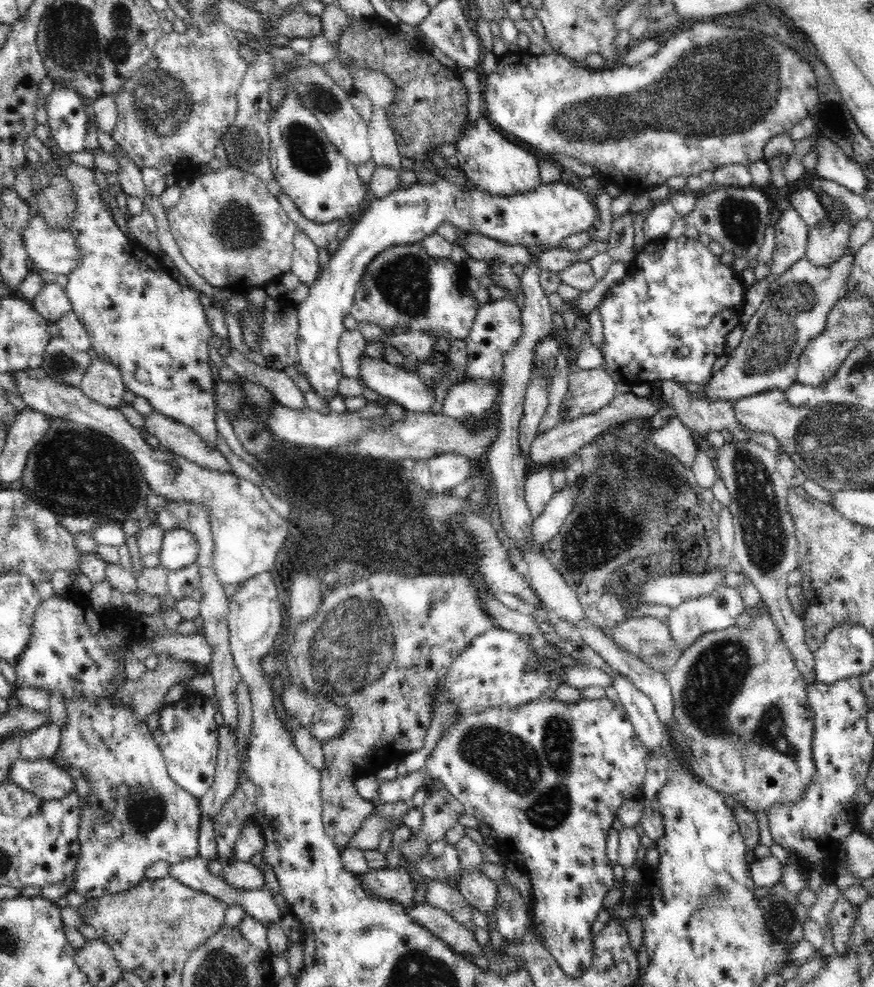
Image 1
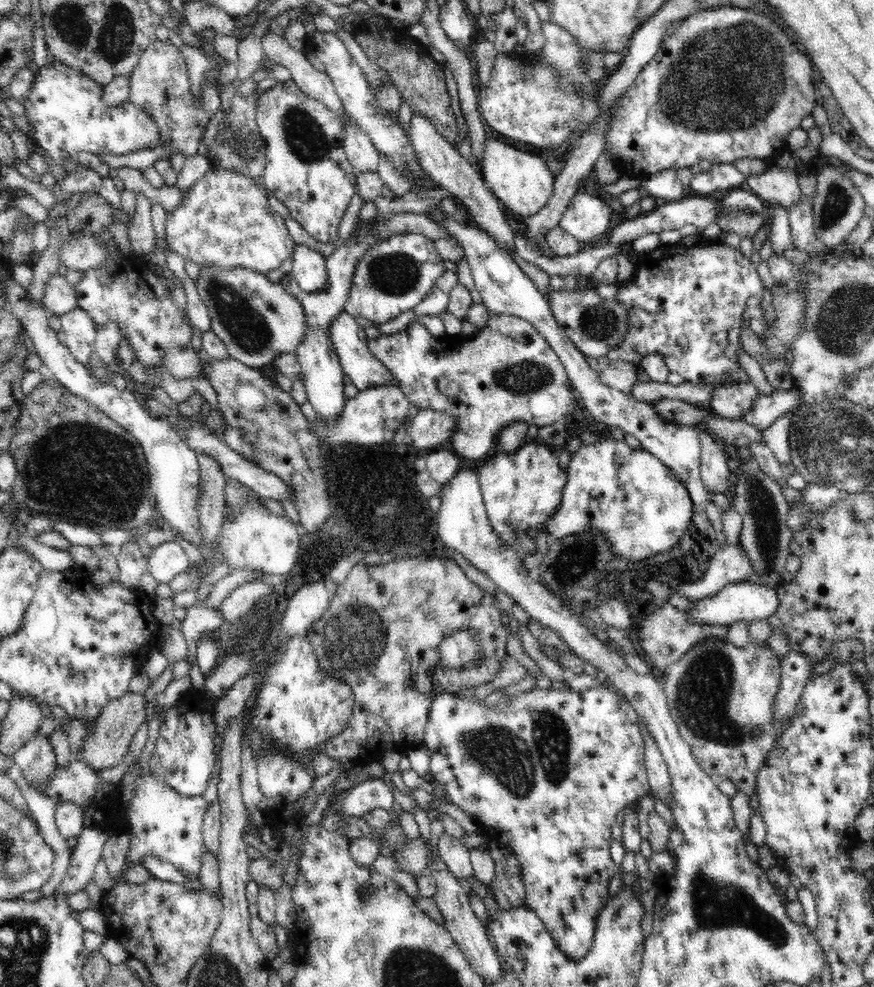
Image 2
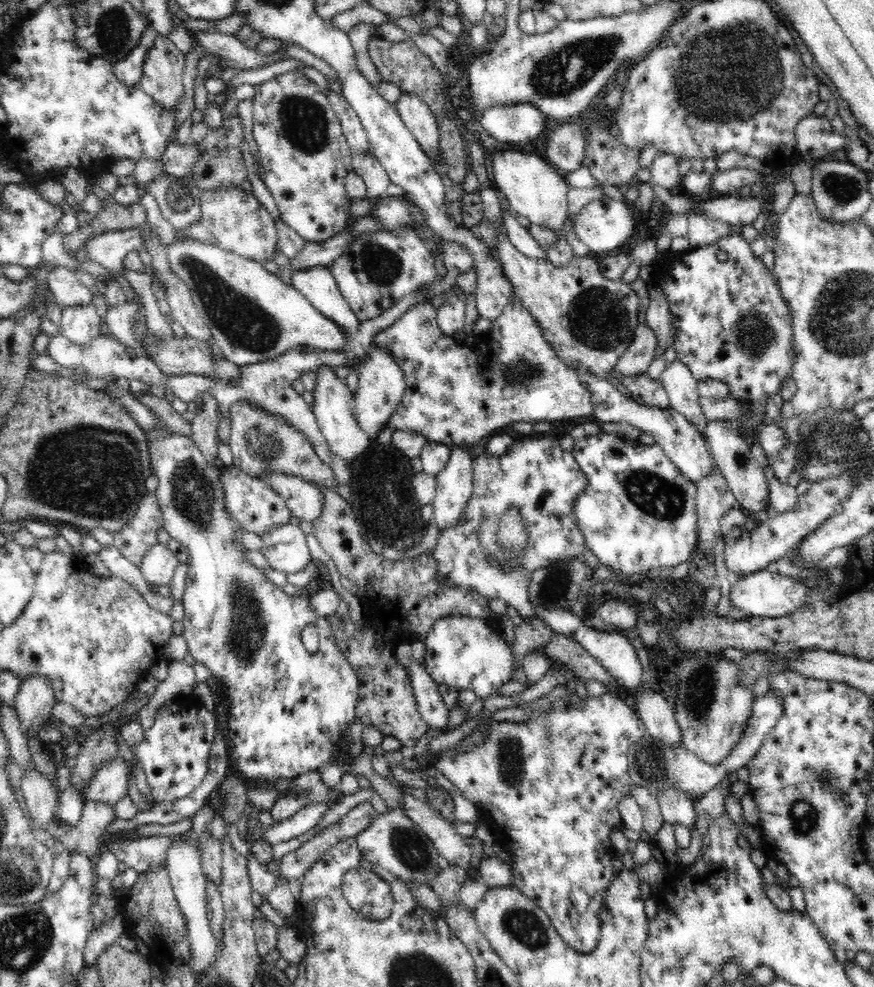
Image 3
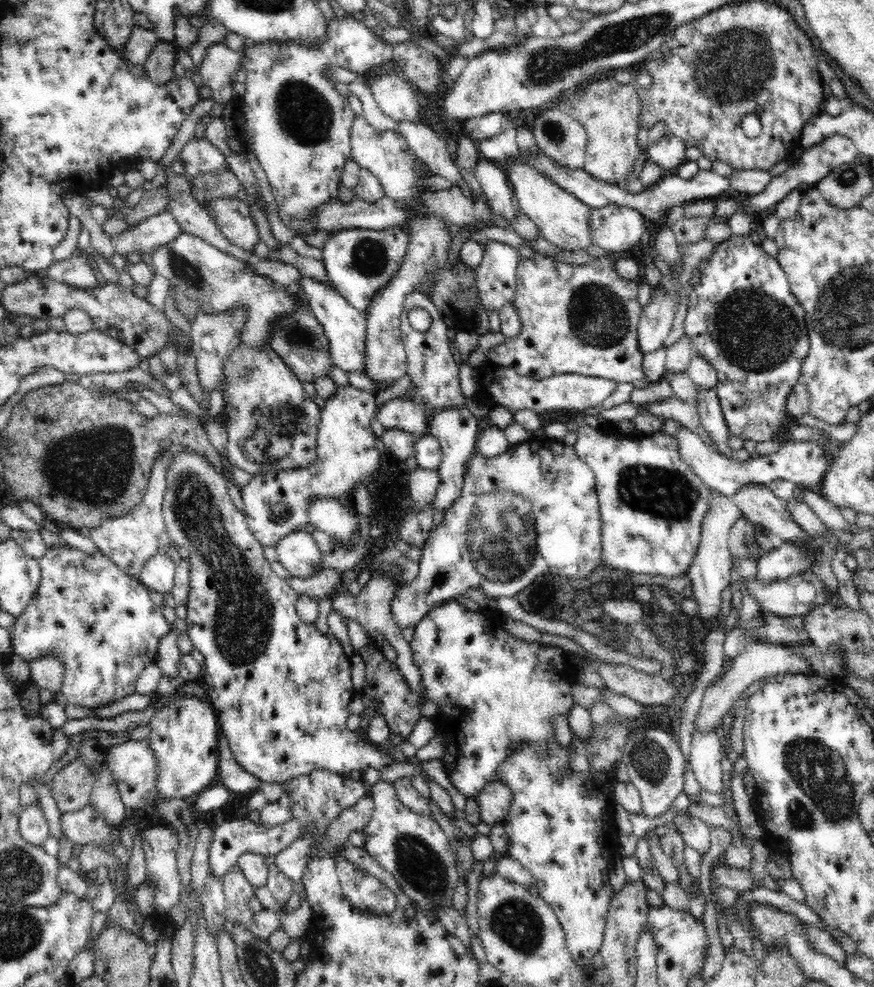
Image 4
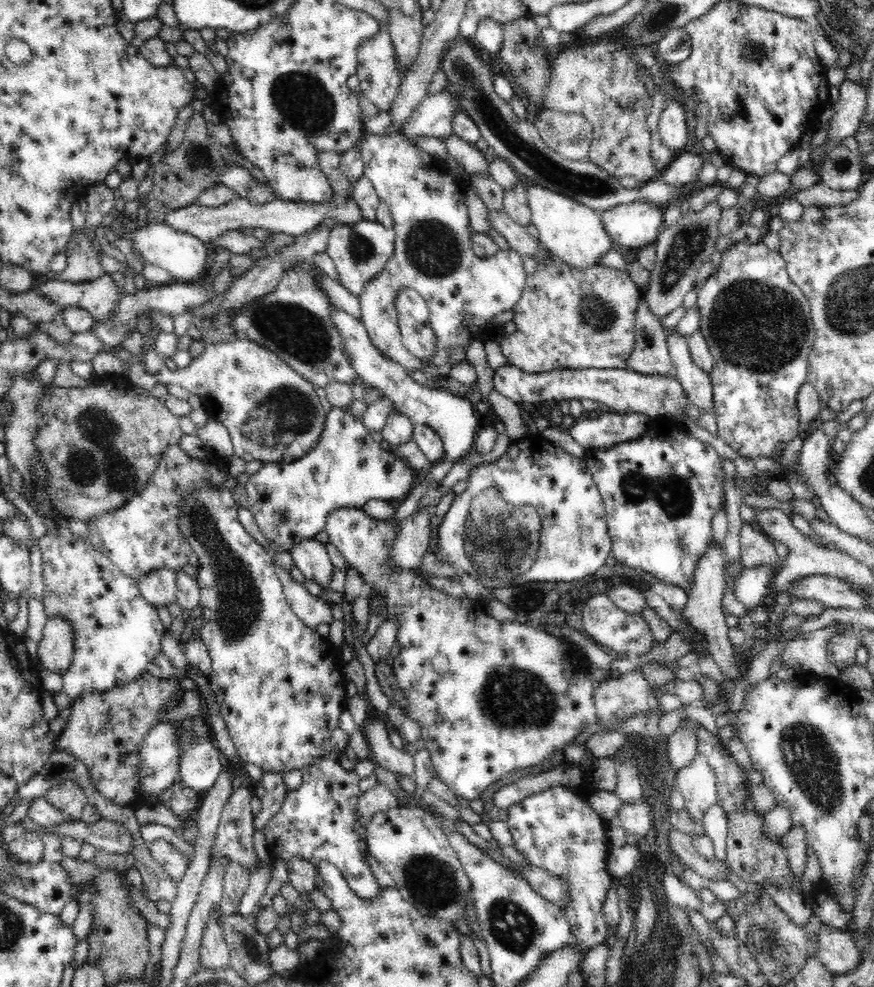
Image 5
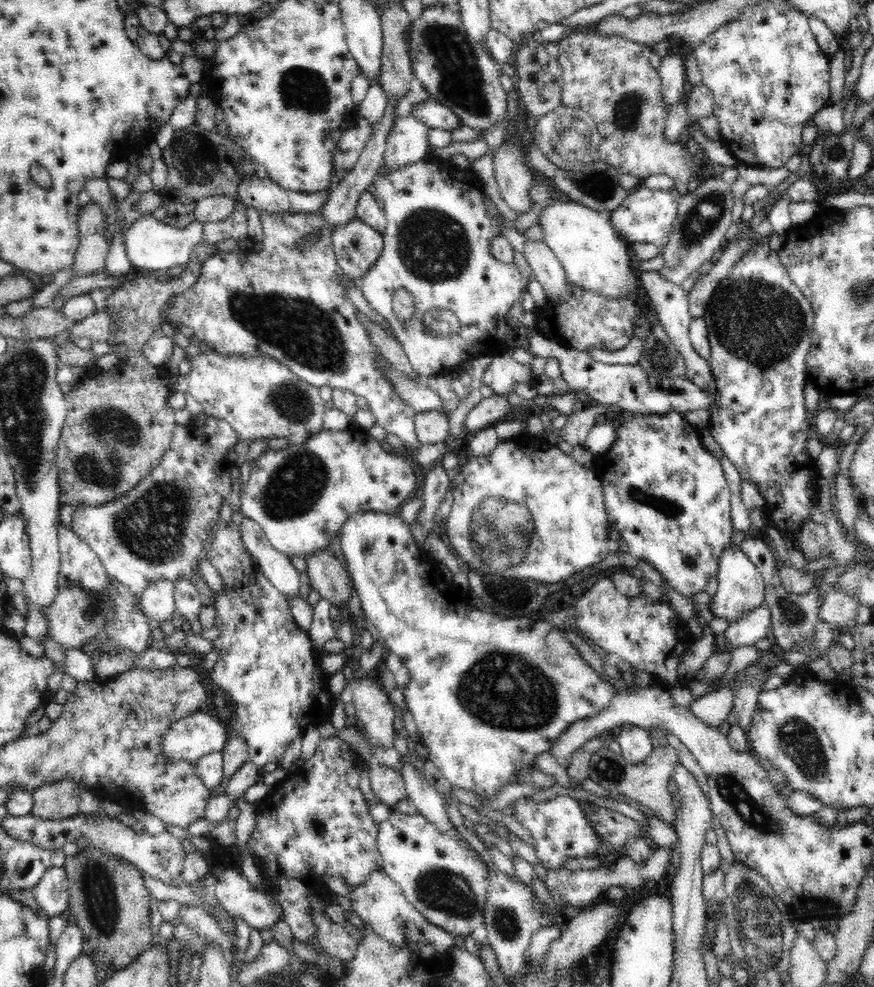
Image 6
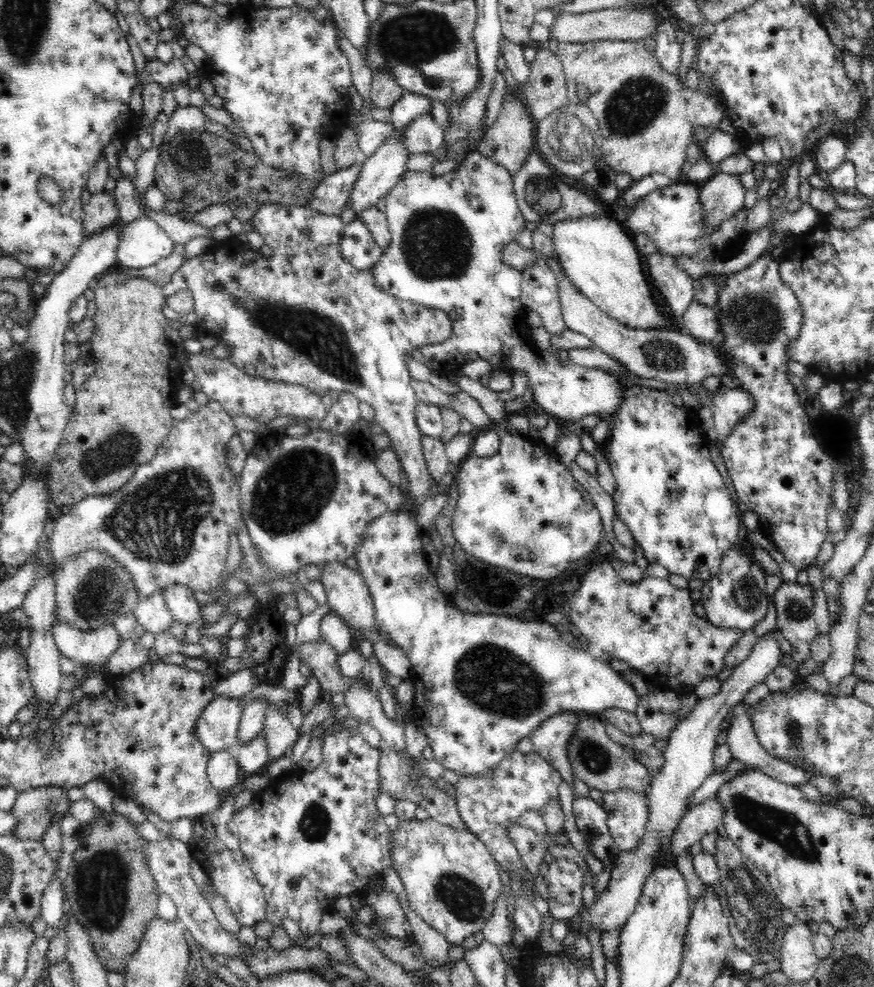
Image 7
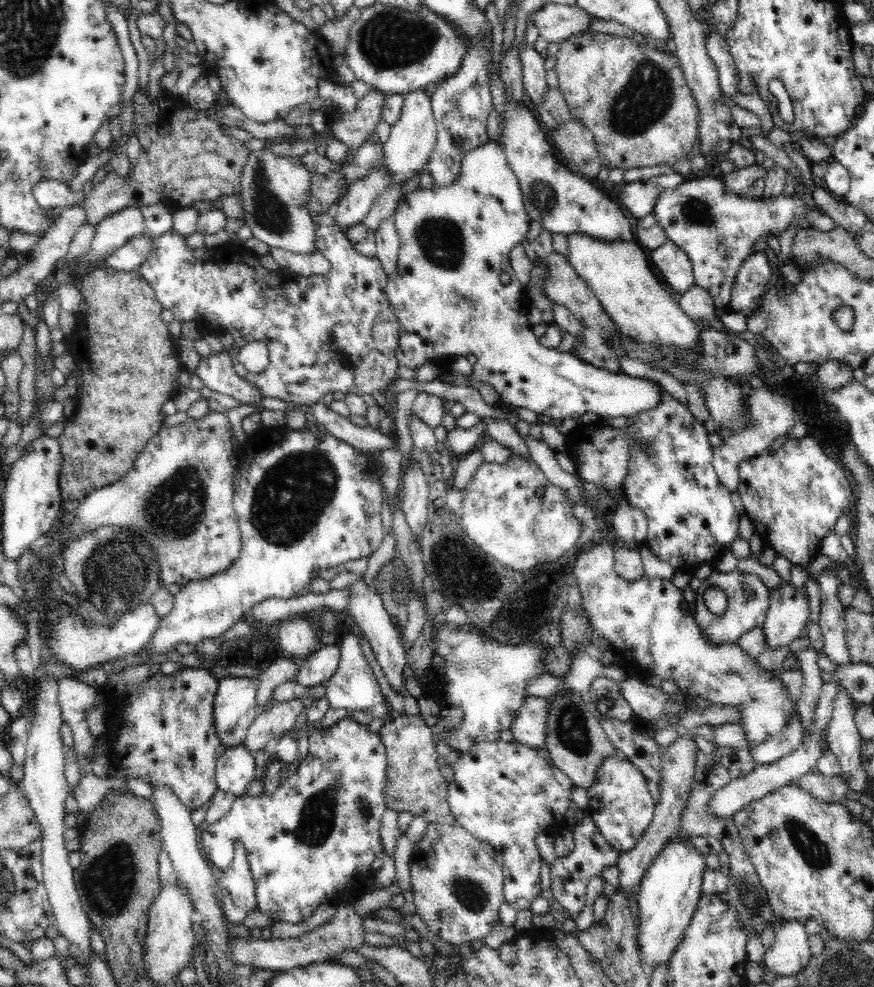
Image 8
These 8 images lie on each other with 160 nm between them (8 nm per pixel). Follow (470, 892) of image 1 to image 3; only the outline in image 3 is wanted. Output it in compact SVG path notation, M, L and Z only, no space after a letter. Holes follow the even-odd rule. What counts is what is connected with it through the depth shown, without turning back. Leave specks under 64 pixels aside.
M412 794L404 795L403 812L434 842L434 847L447 864L454 864L468 870L472 852L466 843L466 837L455 832L453 824L445 820L440 812L435 812L427 803L414 798Z

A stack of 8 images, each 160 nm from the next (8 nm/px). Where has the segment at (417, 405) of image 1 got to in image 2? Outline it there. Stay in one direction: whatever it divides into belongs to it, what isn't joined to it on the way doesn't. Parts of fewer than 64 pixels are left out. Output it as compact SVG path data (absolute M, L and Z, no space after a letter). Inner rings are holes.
M345 311L338 314L338 318L334 318L328 327L328 335L330 335L330 343L332 349L336 351L336 357L340 361L344 373L352 379L352 383L356 385L358 391L368 390L372 386L382 386L382 384L397 384L400 386L400 381L394 377L386 369L385 364L382 364L378 358L375 358L367 346L367 341L358 338L358 330L360 330L361 323L359 320L354 319L350 314Z

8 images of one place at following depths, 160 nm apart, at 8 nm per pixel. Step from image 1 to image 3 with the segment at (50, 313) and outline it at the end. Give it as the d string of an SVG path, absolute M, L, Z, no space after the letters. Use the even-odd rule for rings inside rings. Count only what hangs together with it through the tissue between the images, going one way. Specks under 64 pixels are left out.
M56 266L49 273L47 286L52 291L60 308L87 306L92 301L92 292L78 279L76 270Z

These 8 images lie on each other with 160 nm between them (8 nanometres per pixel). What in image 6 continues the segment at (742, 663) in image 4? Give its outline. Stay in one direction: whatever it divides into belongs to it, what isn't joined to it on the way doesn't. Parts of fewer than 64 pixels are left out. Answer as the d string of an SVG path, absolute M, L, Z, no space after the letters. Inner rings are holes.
M670 745L666 748L655 748L640 764L630 764L622 758L622 753L602 747L591 754L587 766L588 778L606 790L618 791L624 797L641 803L644 808L650 808L659 820L675 828L674 820L677 815L672 804L673 798L668 792L668 780L673 776L676 763L680 763L678 755L676 749Z

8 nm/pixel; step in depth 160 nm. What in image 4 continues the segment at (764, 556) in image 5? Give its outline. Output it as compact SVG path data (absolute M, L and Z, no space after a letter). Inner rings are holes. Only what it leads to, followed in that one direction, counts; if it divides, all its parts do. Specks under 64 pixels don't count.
M746 517L738 518L729 530L728 546L733 556L738 558L760 557L760 548L754 537L754 530L757 526L753 525Z

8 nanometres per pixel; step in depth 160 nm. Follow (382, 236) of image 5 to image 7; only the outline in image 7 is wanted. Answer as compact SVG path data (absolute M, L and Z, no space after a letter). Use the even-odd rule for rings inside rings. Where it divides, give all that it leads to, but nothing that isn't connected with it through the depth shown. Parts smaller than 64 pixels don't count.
M361 218L345 224L340 247L344 259L350 261L356 269L371 269L382 254L370 229Z

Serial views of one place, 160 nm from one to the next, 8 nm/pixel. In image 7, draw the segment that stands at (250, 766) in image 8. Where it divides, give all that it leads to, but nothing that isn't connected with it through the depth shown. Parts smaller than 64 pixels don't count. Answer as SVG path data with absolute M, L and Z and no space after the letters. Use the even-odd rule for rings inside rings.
M229 749L211 753L206 764L208 780L221 794L233 792L240 786L240 767Z

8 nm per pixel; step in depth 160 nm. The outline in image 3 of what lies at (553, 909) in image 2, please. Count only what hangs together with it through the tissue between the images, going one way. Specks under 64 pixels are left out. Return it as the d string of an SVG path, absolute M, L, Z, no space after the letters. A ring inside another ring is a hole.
M410 658L405 667L422 719L426 721L428 728L439 728L440 732L445 733L446 731L442 728L448 724L450 710L444 705L444 701L442 701L438 692L439 684L436 684L428 674L425 665L416 662L414 658ZM615 690L609 691L608 694L600 694L600 696L587 695L585 699L582 699L580 704L571 704L568 702L566 708L562 710L550 711L549 713L540 712L538 709L533 711L529 710L532 715L530 719L523 722L510 722L500 721L494 722L489 730L489 735L485 738L485 741L475 749L469 751L456 751L456 749L448 749L443 752L440 758L429 765L434 766L437 772L443 774L450 780L458 789L462 792L462 795L466 797L476 808L480 808L480 811L486 815L490 826L495 835L498 836L496 844L500 844L506 848L510 855L512 855L511 869L513 872L513 886L520 889L524 895L530 897L530 900L534 901L538 907L548 913L553 926L560 934L563 942L576 952L582 954L588 954L592 952L598 942L601 940L601 921L600 912L606 898L608 887L615 878L613 861L617 851L614 849L614 845L611 842L611 835L620 824L622 824L622 818L620 815L619 804L624 796L630 796L630 788L634 786L632 779L630 778L629 766L630 761L627 757L629 746L638 742L640 737L647 731L646 727L638 711L631 708L623 700L622 693ZM572 890L582 890L586 896L588 896L588 904L586 908L580 912L574 902L572 902Z

